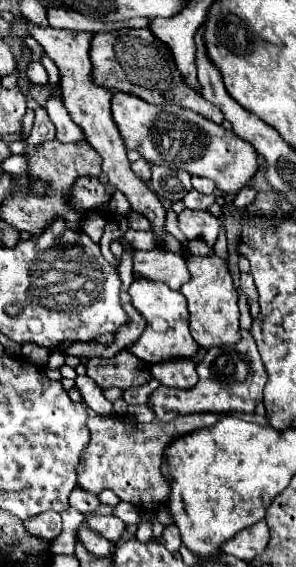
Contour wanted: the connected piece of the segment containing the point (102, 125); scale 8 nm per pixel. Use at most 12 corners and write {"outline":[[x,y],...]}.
{"outline":[[91,32],[29,34],[61,74],[63,106],[103,158],[131,210],[165,234],[165,208],[139,180],[111,118],[113,92],[91,82]]}

